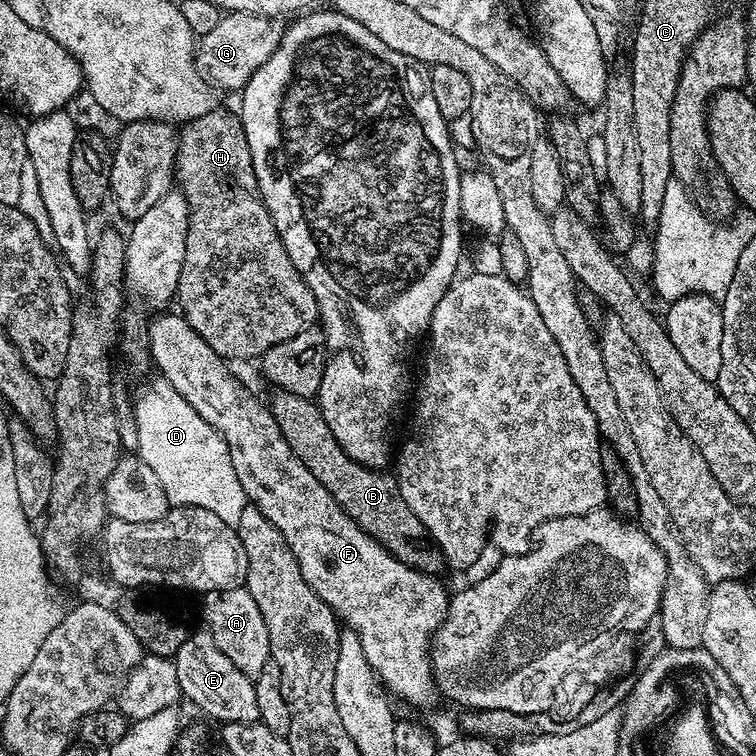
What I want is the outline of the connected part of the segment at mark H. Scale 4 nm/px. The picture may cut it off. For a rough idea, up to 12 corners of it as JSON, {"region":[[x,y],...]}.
{"region":[[235,111],[179,129],[179,315],[228,362],[313,327]]}

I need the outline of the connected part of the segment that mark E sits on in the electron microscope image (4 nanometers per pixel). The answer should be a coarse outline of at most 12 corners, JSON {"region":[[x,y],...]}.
{"region":[[188,635],[174,657],[181,697],[221,725],[257,723],[253,677]]}

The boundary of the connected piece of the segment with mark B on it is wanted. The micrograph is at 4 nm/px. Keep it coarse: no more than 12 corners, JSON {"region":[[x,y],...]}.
{"region":[[315,399],[272,413],[302,466],[398,562],[445,571],[395,475],[354,462]]}

